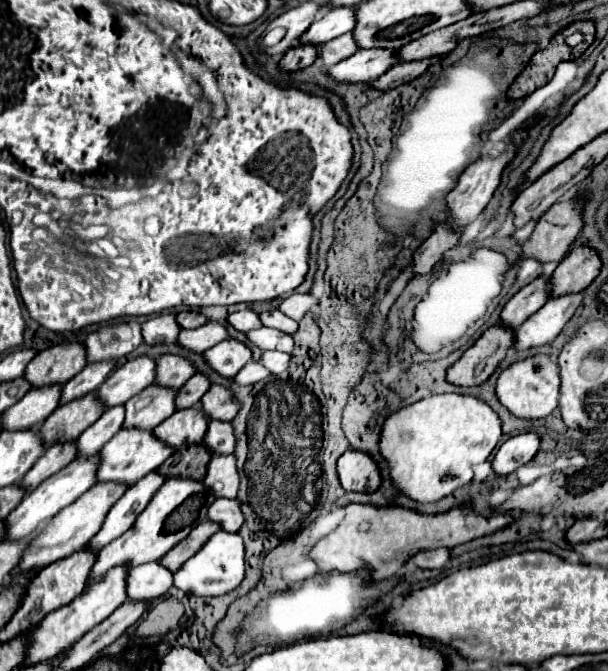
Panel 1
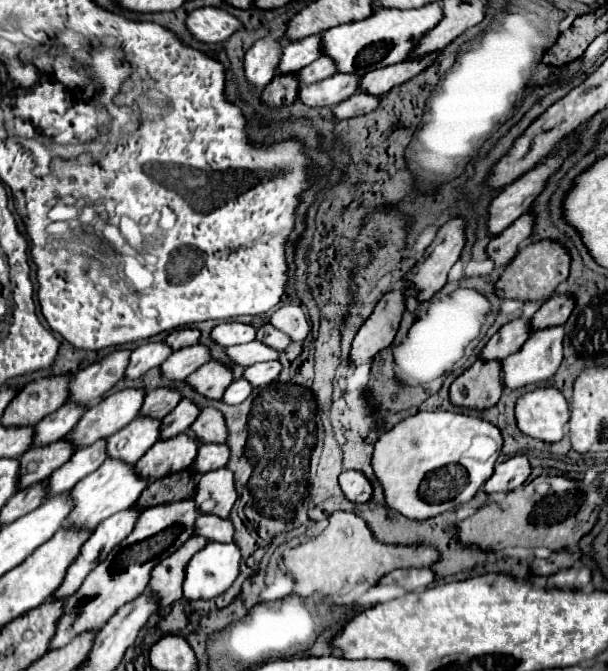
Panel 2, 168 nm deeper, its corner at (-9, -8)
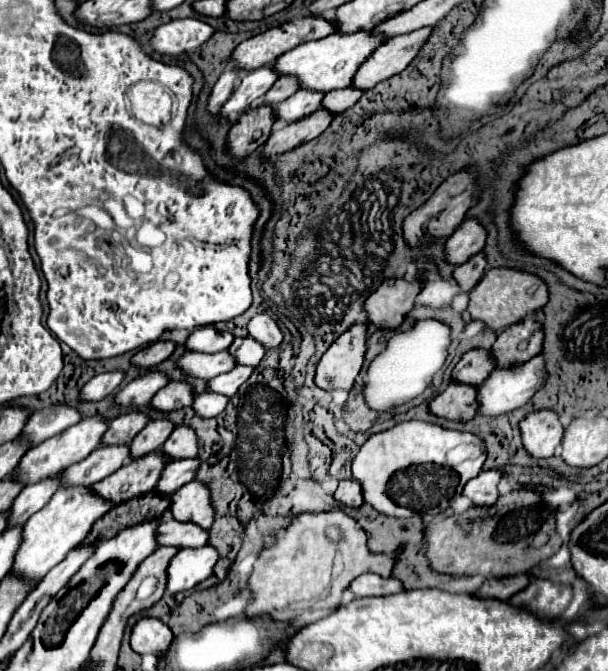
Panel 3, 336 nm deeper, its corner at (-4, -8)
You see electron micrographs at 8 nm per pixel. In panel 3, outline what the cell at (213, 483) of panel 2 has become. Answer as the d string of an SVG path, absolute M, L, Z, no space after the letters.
M192 480L172 494L172 516L180 522L196 522L198 526L212 526L214 506L208 484Z

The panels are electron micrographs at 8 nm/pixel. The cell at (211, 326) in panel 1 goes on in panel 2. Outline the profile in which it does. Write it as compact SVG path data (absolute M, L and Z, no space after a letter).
M193 344L173 352L165 364L161 364L161 376L171 382L185 380L191 372L195 372L201 364L209 362L209 350L201 344Z

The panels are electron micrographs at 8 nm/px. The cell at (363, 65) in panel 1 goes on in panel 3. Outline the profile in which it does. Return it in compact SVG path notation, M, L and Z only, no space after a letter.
M300 88L296 94L286 98L280 106L276 106L276 114L278 114L278 118L282 118L286 122L296 122L302 116L308 116L314 110L318 110L322 106L322 98L324 98L324 92Z

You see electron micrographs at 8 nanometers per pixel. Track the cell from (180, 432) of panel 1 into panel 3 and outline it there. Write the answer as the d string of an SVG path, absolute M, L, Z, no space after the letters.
M156 450L152 454L134 458L130 464L122 466L92 488L114 504L120 504L128 498L134 498L136 494L146 494L148 490L154 490L168 462L170 458L162 450Z

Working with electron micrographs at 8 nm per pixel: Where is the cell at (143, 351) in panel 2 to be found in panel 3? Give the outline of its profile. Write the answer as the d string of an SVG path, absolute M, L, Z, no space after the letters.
M112 370L112 372L102 372L94 376L80 392L80 400L102 400L108 394L112 394L120 382L124 380L126 372L124 370Z

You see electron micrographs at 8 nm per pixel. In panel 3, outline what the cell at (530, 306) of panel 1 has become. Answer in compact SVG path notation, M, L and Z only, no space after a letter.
M474 348L462 356L462 360L454 366L452 378L464 384L480 386L484 378L496 368L496 360L492 358L490 350Z

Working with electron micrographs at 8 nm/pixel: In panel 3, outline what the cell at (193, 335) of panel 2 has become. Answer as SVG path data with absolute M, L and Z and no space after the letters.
M158 340L150 346L146 346L144 350L140 350L134 358L132 358L132 364L138 364L138 366L144 366L144 368L152 368L152 366L158 366L160 362L164 362L176 348L176 342L172 340Z

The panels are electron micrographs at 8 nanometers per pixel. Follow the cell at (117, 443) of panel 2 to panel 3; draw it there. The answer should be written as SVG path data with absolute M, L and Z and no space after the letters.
M130 444L122 446L100 446L92 454L88 454L84 460L72 464L68 470L64 470L64 482L62 486L74 486L74 484L96 484L100 478L110 476L120 466L128 464L132 460Z

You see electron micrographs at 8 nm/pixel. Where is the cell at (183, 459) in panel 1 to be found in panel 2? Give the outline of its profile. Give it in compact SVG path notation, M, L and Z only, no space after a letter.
M183 470L171 476L165 476L163 480L155 480L151 482L141 498L137 498L137 502L133 504L133 508L149 508L149 506L161 506L161 504L169 504L169 502L177 502L183 498L193 498L195 494L195 484L193 484L193 474L191 470Z

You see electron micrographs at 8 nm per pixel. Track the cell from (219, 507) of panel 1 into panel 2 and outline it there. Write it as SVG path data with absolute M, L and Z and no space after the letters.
M213 514L197 516L197 536L207 538L209 542L233 542L233 524L229 518L219 518Z

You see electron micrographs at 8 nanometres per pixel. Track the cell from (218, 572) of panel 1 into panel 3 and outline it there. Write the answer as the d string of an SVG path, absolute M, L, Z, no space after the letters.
M210 544L204 548L180 550L168 566L168 592L176 594L192 590L196 584L208 580L214 574L218 558L218 550Z

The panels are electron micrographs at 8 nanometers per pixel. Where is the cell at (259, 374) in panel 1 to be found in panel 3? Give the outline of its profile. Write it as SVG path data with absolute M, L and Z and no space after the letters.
M204 392L200 396L196 396L194 400L194 410L196 414L204 416L204 418L212 418L212 416L218 416L224 412L224 408L228 406L230 398L224 396L224 394L218 394L218 392Z

